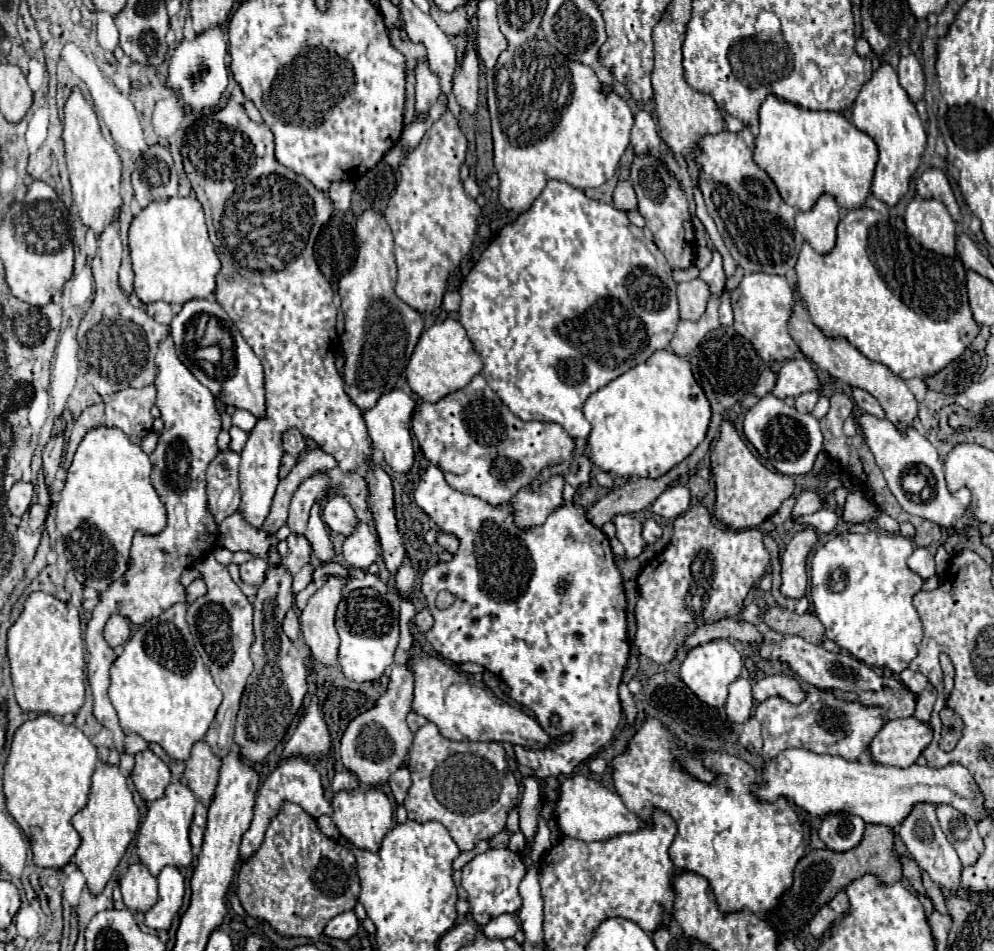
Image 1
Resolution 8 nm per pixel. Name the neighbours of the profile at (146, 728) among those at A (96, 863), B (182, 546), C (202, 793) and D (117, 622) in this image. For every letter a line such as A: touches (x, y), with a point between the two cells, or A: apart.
A: apart
B: touches (111, 700)
C: touches (192, 747)
D: touches (128, 639)

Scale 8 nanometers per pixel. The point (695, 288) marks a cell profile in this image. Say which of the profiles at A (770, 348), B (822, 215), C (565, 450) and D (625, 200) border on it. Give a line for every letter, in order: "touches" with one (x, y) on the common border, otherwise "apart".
A: apart
B: apart
C: apart
D: apart

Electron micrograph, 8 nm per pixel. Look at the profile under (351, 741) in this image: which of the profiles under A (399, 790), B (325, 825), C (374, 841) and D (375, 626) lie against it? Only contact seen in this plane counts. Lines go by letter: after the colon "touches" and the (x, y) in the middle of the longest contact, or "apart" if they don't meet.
A: touches (394, 771)
B: apart
C: touches (370, 785)
D: touches (389, 667)

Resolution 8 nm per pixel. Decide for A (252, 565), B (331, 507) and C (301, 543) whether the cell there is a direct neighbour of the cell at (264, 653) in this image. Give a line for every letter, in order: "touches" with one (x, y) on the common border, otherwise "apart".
A: touches (264, 576)
B: apart
C: touches (287, 570)

